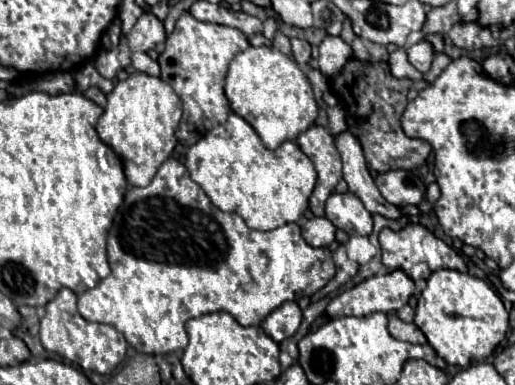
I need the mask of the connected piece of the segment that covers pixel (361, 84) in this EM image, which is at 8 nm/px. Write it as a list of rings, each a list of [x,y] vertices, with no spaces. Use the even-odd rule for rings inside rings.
[[[351,57],[341,73],[329,77],[329,87],[345,107],[345,117],[349,119],[351,133],[363,147],[369,169],[385,173],[391,169],[411,171],[421,167],[431,153],[431,145],[421,139],[409,139],[401,129],[401,115],[407,107],[407,91],[411,79],[397,79],[391,75],[387,63],[367,63]]]

